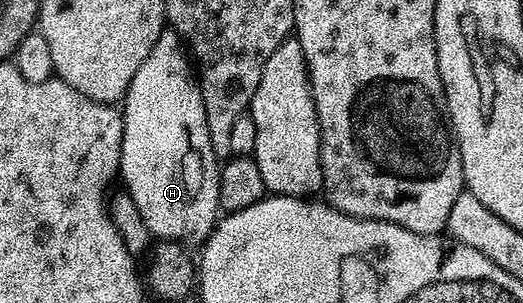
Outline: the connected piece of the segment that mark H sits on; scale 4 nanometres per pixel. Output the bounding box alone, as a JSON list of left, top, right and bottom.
[120,32,220,244]

